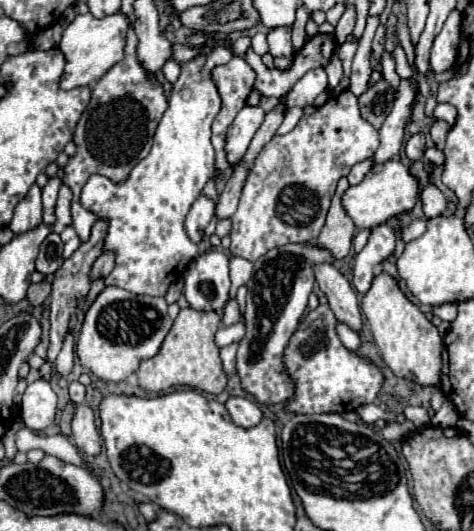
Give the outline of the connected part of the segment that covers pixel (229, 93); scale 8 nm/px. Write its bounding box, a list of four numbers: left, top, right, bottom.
[211,56,255,172]

